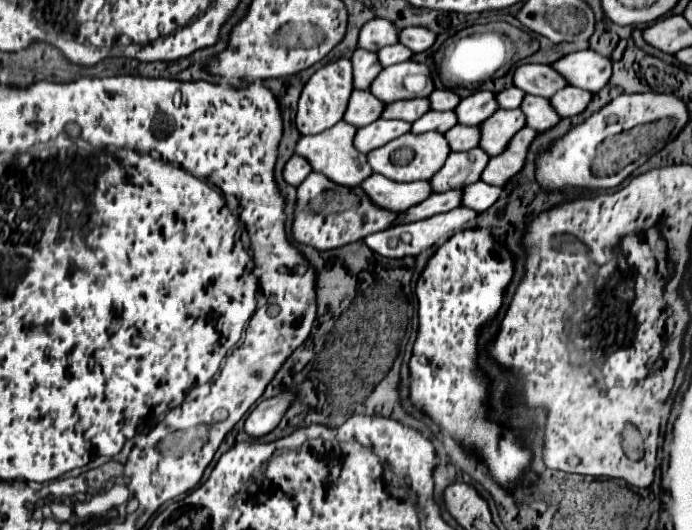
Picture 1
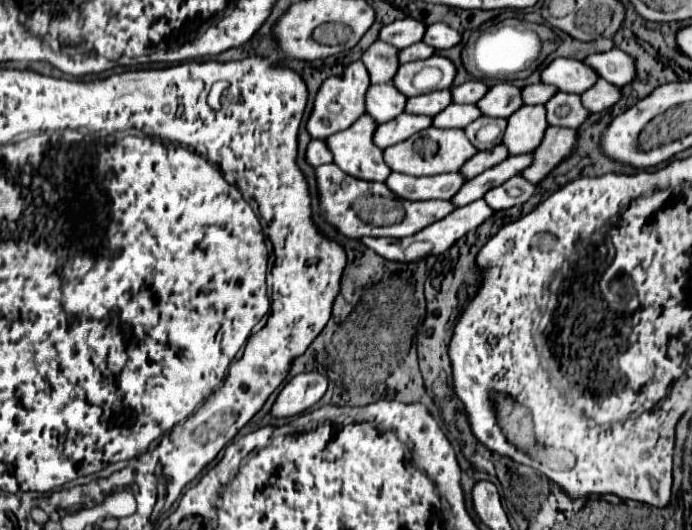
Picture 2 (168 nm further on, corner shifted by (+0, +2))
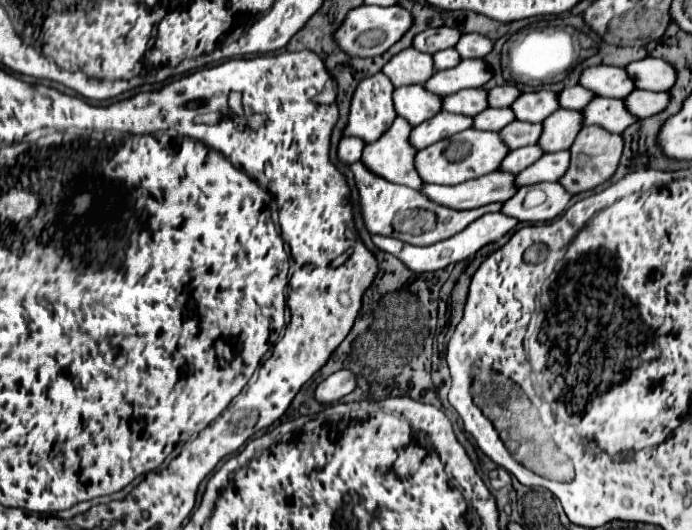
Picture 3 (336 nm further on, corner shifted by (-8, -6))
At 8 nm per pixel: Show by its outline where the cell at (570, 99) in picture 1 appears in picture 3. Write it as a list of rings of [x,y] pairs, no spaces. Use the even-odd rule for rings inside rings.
[[[636,89],[636,93],[630,93],[624,99],[624,103],[628,105],[628,109],[632,109],[632,113],[644,119],[656,113],[662,113],[670,105],[670,93],[654,93],[654,91]]]

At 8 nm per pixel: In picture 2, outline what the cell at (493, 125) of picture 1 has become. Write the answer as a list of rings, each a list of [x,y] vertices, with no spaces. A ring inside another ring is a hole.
[[[524,105],[506,119],[506,129],[502,135],[502,145],[506,145],[510,155],[532,153],[540,143],[540,133],[548,127],[546,113],[542,105]]]

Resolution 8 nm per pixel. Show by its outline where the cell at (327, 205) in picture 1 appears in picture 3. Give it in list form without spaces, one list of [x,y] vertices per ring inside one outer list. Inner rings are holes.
[[[356,161],[352,165],[352,173],[354,173],[356,185],[360,191],[360,205],[362,205],[362,215],[364,215],[364,223],[366,223],[368,231],[372,235],[374,233],[390,235],[390,237],[402,239],[404,243],[412,243],[412,245],[438,243],[442,239],[448,239],[448,237],[464,231],[478,217],[502,209],[502,203],[490,203],[490,205],[484,205],[478,209],[468,209],[468,211],[456,211],[456,209],[438,205],[438,203],[430,201],[422,191],[410,189],[406,185],[396,185],[396,183],[390,183],[390,181],[378,177],[362,161]]]

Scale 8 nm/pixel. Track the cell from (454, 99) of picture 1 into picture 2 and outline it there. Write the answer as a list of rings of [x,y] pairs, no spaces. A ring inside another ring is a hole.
[[[466,81],[458,87],[450,87],[452,93],[452,103],[476,103],[484,93],[488,91],[488,87],[482,81]]]

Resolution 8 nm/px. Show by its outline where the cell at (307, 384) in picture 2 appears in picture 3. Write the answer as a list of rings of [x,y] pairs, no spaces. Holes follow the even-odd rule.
[[[350,369],[336,371],[316,387],[316,399],[320,403],[334,403],[356,389],[356,375]]]

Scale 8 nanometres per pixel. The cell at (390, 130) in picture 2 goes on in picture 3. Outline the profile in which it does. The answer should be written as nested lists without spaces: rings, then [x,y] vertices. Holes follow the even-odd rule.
[[[442,111],[436,117],[416,125],[414,131],[412,131],[410,141],[412,141],[412,145],[416,145],[416,149],[424,149],[424,147],[434,145],[434,143],[438,143],[442,139],[452,137],[454,133],[470,129],[472,123],[474,123],[474,117]]]

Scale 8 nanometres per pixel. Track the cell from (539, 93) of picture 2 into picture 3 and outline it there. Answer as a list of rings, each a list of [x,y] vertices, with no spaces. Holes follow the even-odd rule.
[[[576,85],[576,87],[564,89],[560,93],[560,105],[566,109],[584,109],[594,97],[596,97],[596,93],[592,93],[590,89]]]

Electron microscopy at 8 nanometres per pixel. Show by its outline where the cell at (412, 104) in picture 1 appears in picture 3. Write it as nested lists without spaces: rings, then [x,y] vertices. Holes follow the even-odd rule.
[[[484,87],[462,89],[454,95],[444,97],[444,111],[450,111],[450,113],[464,113],[474,117],[484,109],[488,109],[488,91]]]

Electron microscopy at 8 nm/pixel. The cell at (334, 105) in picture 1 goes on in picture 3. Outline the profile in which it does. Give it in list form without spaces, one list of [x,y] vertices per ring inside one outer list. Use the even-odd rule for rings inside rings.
[[[384,73],[364,79],[352,99],[350,121],[344,129],[344,135],[364,137],[364,141],[378,141],[396,119],[396,109],[392,103],[394,85]]]

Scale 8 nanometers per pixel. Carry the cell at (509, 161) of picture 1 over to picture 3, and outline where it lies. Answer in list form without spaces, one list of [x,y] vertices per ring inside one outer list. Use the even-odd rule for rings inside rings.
[[[588,125],[580,131],[580,137],[576,139],[576,143],[570,149],[572,149],[572,165],[570,165],[568,173],[560,179],[560,183],[566,185],[566,189],[570,193],[582,193],[582,191],[590,191],[590,189],[602,185],[604,181],[612,179],[612,175],[618,169],[620,157],[622,157],[624,137],[620,133],[610,133],[600,125]]]

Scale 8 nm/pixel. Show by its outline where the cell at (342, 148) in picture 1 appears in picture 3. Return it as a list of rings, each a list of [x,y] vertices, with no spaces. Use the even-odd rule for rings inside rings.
[[[396,117],[392,129],[388,129],[388,133],[380,137],[380,141],[366,145],[362,161],[368,169],[376,171],[376,175],[388,181],[396,181],[412,189],[422,189],[424,181],[414,167],[418,149],[410,145],[412,129],[414,125],[410,125],[404,117]]]

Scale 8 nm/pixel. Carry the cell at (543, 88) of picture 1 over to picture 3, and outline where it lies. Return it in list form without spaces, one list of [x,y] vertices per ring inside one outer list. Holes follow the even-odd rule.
[[[608,65],[586,69],[580,77],[580,85],[586,85],[598,97],[620,97],[620,99],[628,97],[628,93],[636,89],[634,79],[628,75],[626,69]]]

